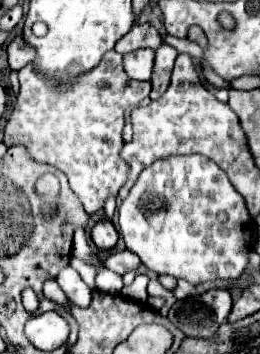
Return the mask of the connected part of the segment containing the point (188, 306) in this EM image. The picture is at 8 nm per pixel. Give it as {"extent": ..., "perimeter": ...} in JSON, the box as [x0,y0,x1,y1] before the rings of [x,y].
{"extent":[168,288,232,338],"perimeter":[[[212,288],[200,296],[178,300],[168,310],[168,320],[186,336],[210,338],[232,310],[232,296],[226,288]]]}

